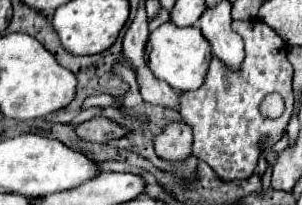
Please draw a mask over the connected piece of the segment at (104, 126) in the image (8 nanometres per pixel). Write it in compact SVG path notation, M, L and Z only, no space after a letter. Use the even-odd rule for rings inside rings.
M93 117L81 125L75 127L75 133L83 141L93 141L93 143L105 143L111 139L119 139L125 135L125 129L121 129L117 123L105 119L105 117Z

